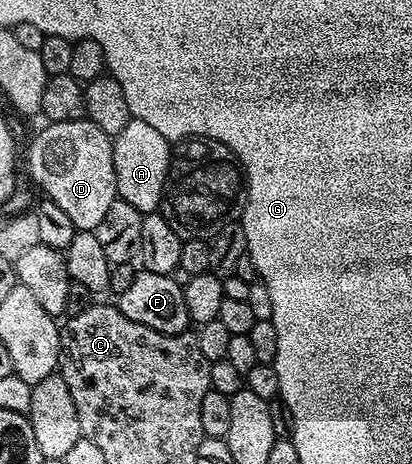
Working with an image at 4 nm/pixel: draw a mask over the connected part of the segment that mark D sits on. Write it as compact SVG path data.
M87 118L46 125L30 143L30 175L38 182L39 189L43 191L41 194L64 209L64 214L71 219L75 231L94 231L98 228L112 201L118 198L111 136Z

